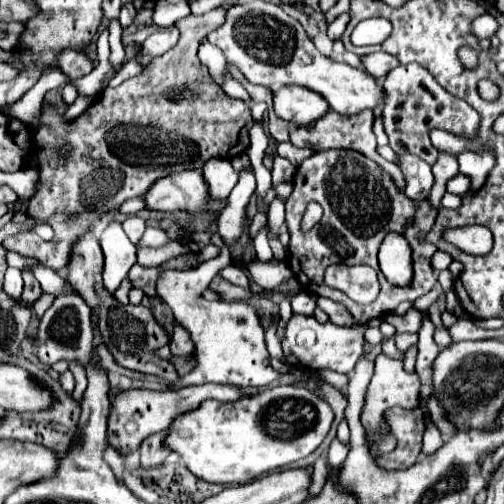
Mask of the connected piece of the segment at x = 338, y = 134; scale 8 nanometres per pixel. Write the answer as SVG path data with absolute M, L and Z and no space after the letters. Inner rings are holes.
M329 110L325 114L325 118L319 118L319 122L313 122L311 126L297 126L291 130L289 138L291 138L291 144L297 146L297 148L311 148L311 150L329 150L329 148L349 148L349 150L357 150L361 152L363 156L371 158L373 162L377 162L389 176L391 180L395 182L397 190L399 192L405 192L405 176L403 172L399 170L399 166L383 160L379 154L377 154L377 142L375 142L375 136L373 136L373 112L371 110L363 110L363 114L355 114L355 116L341 116L341 114L335 114L335 110Z

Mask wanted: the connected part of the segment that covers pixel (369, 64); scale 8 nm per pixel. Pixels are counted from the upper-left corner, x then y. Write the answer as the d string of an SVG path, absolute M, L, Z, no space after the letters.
M375 52L361 60L363 60L365 70L375 78L385 78L387 72L391 72L393 68L399 66L399 60L395 60L395 56L389 56L387 52Z

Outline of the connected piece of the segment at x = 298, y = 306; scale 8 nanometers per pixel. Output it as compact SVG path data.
M301 292L297 294L293 300L291 300L291 306L293 306L293 312L297 314L307 314L307 316L313 316L317 304L315 304L315 296L307 294L307 292Z

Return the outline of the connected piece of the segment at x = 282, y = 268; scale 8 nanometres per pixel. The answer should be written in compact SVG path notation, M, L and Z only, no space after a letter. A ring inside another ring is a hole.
M247 260L245 270L253 270L253 282L259 284L261 288L277 288L283 280L291 278L293 272L285 262L259 262L259 260ZM257 272L257 276L255 276Z

